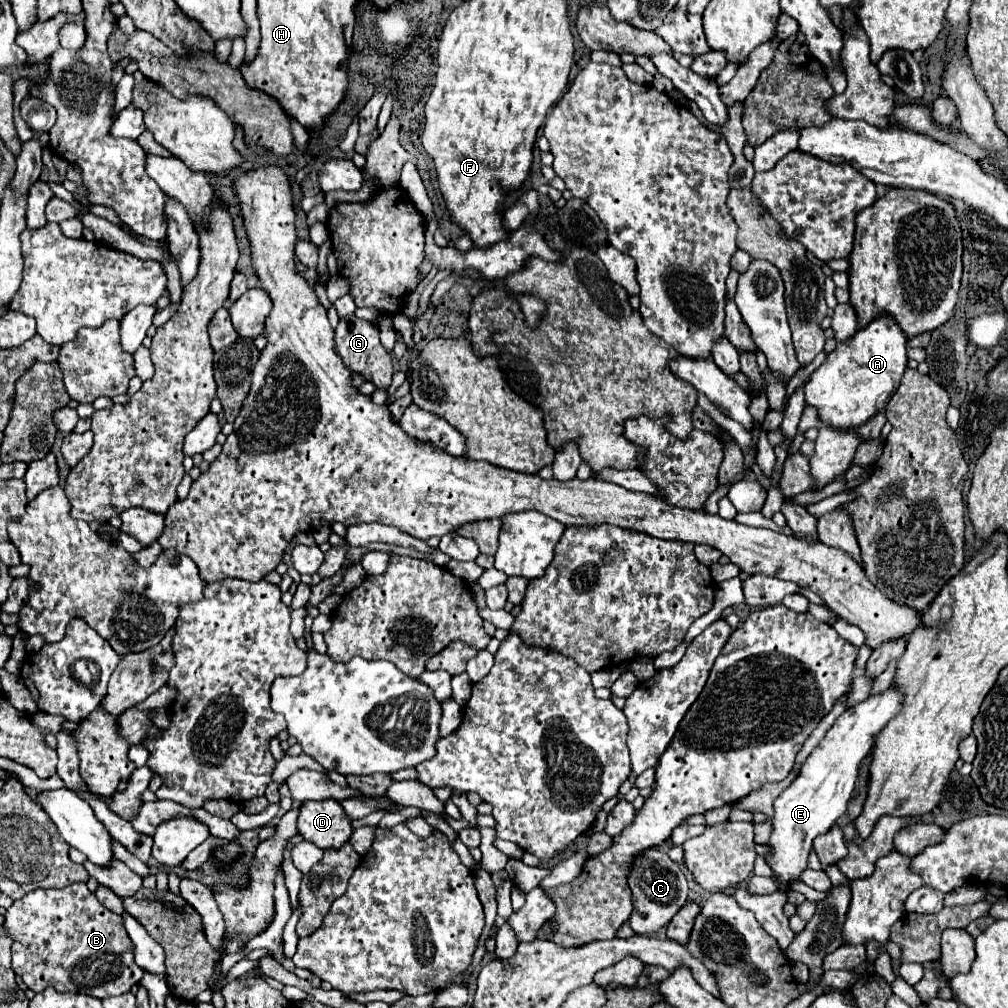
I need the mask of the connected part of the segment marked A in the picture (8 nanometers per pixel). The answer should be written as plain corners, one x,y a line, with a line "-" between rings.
881,315
867,327
859,329
847,343
839,343
837,349
827,355
825,363
809,375
803,385
805,405
817,409
821,423
831,429
855,429
865,425
885,407
889,397
895,393
905,367
907,335
889,315

